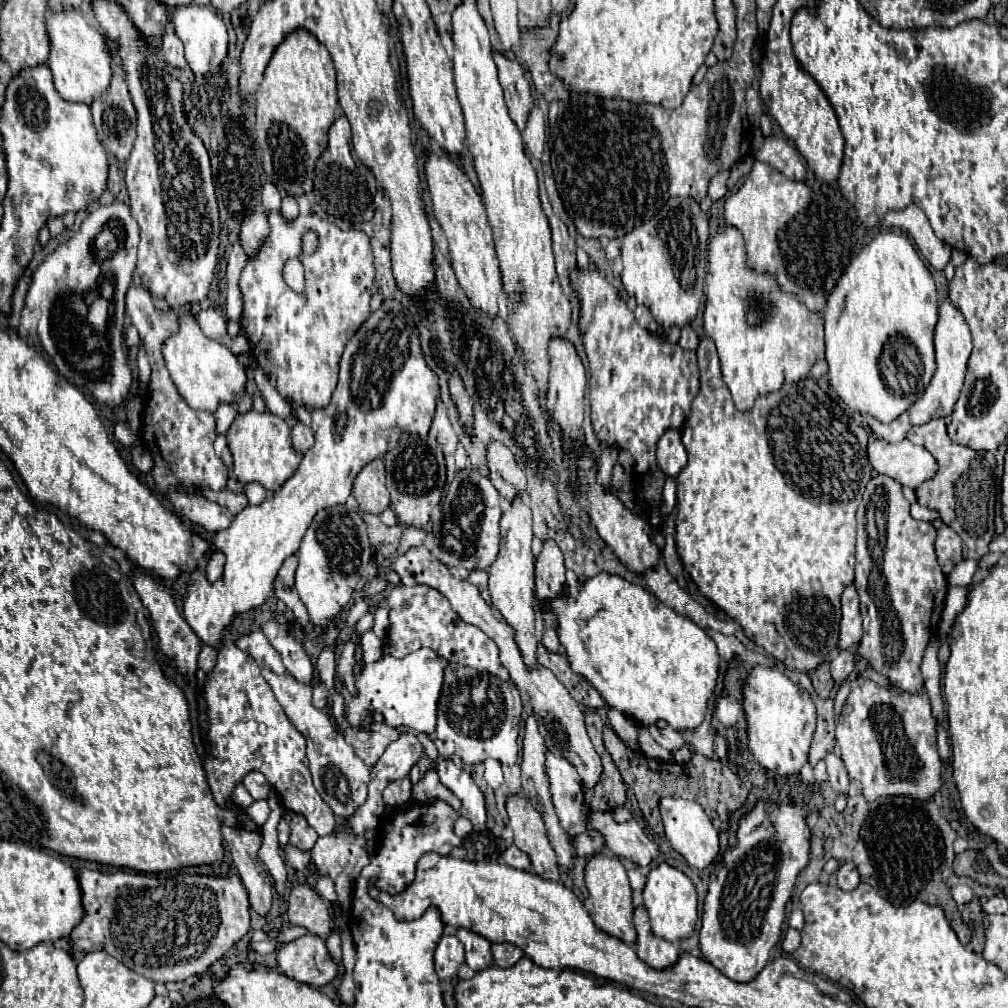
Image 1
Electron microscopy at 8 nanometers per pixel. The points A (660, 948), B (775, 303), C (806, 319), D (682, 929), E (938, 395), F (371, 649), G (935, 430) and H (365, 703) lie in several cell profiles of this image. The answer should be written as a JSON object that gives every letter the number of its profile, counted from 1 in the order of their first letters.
{"A":1,"B":2,"C":2,"D":3,"E":4,"F":5,"G":6,"H":7}

